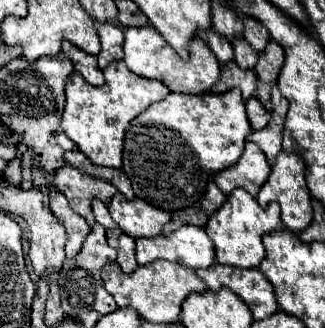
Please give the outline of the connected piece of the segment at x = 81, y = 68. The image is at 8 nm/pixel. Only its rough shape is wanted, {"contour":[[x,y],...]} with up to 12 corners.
{"contour":[[63,40],[63,52],[93,86],[105,78],[97,66],[97,56],[87,54]]}

